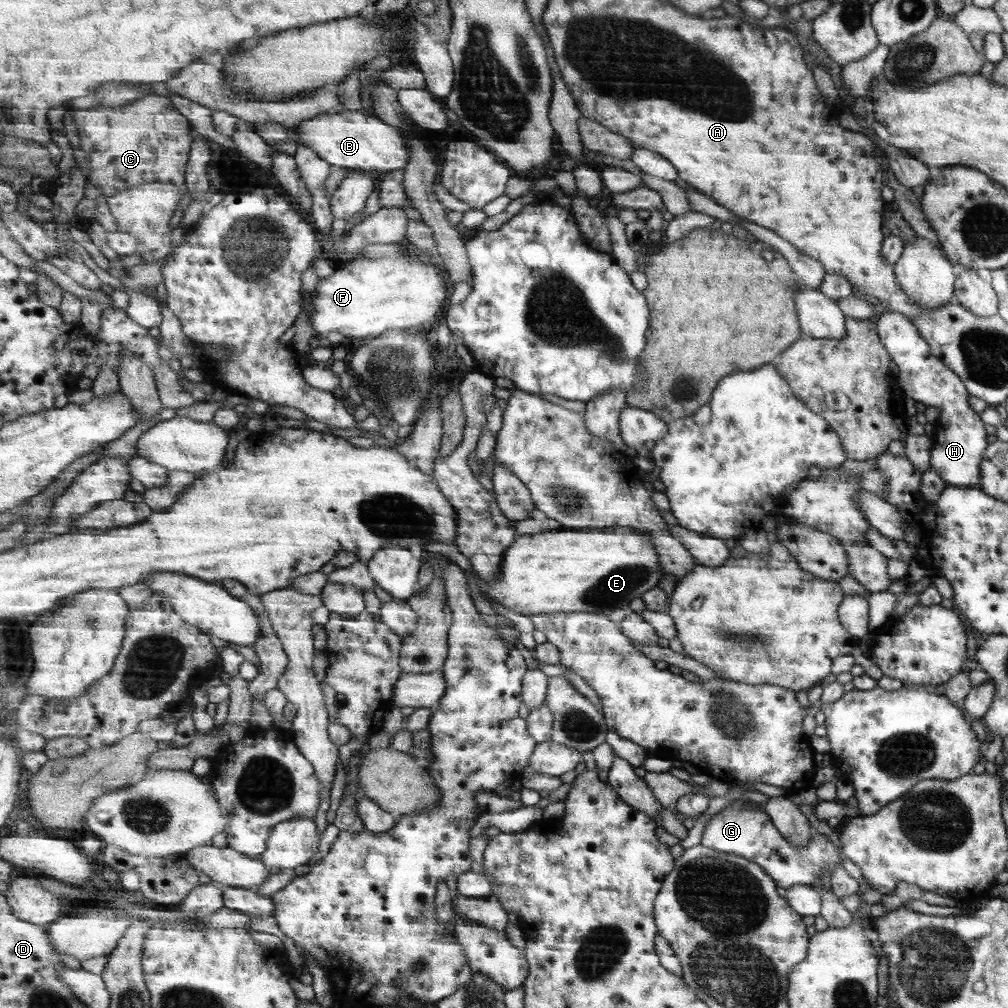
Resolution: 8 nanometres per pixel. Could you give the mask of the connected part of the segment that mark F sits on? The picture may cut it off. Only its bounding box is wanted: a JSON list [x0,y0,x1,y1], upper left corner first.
[304,254,447,338]

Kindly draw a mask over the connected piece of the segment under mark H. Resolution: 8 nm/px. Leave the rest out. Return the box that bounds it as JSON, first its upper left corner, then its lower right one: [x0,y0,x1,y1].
[875,311,988,489]

